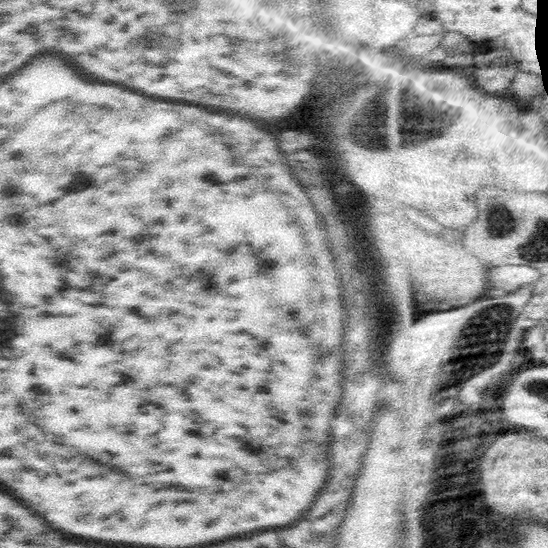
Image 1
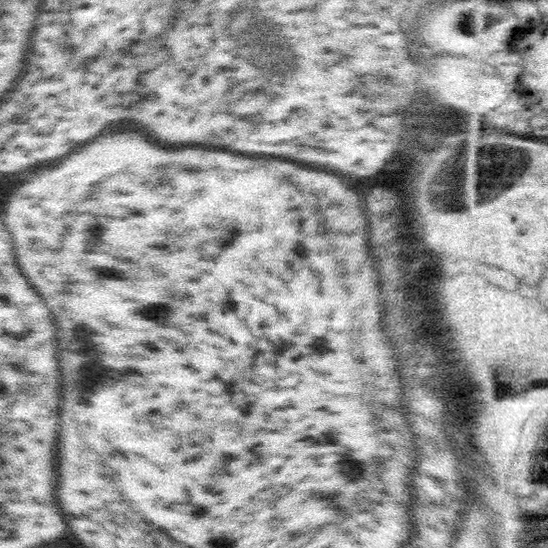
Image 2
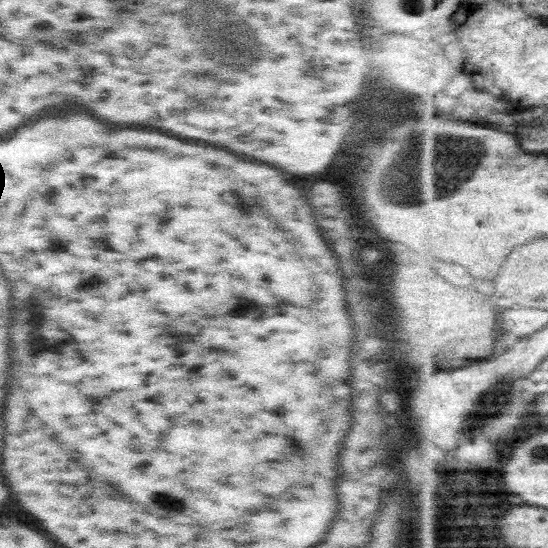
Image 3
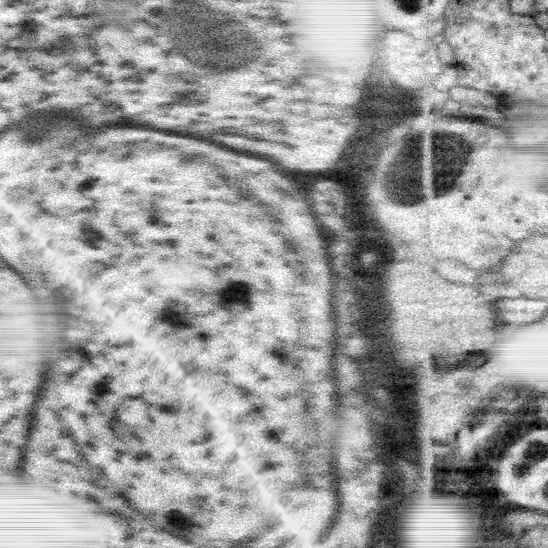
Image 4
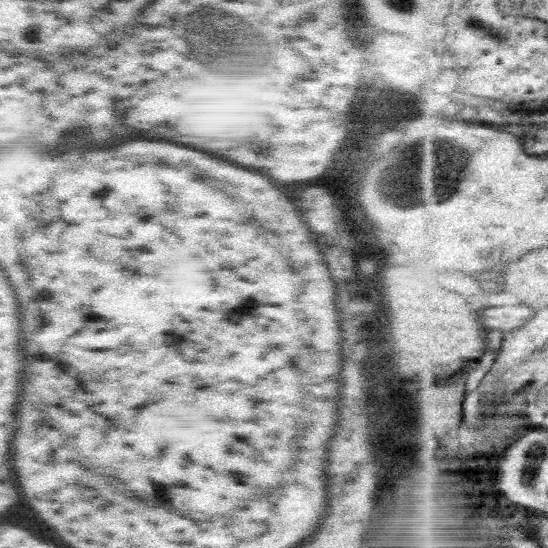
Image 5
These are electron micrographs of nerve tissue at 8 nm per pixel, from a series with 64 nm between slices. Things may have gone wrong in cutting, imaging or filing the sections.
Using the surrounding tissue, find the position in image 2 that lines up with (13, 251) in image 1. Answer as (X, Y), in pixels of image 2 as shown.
(99, 301)

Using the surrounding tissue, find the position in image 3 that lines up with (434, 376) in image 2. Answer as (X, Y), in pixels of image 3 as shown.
(385, 347)

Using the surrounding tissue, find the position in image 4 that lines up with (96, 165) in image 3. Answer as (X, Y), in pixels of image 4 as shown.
(79, 160)

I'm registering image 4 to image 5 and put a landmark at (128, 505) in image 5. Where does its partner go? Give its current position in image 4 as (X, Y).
(141, 524)

